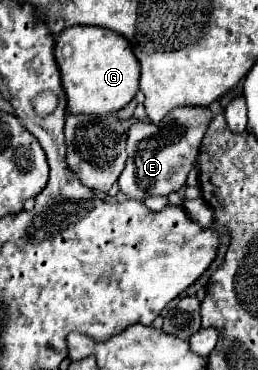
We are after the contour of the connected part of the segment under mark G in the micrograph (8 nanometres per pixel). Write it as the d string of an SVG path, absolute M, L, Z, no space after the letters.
M93 25L67 27L55 43L57 65L63 73L67 111L71 115L105 115L125 107L139 91L141 67L129 41L115 31Z

